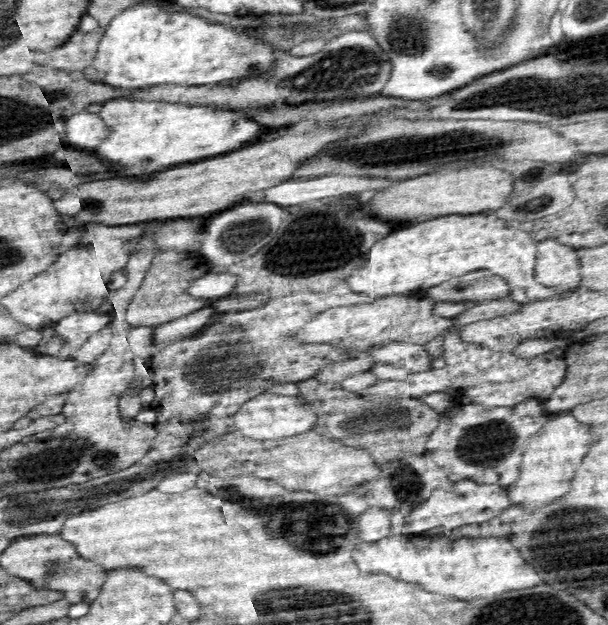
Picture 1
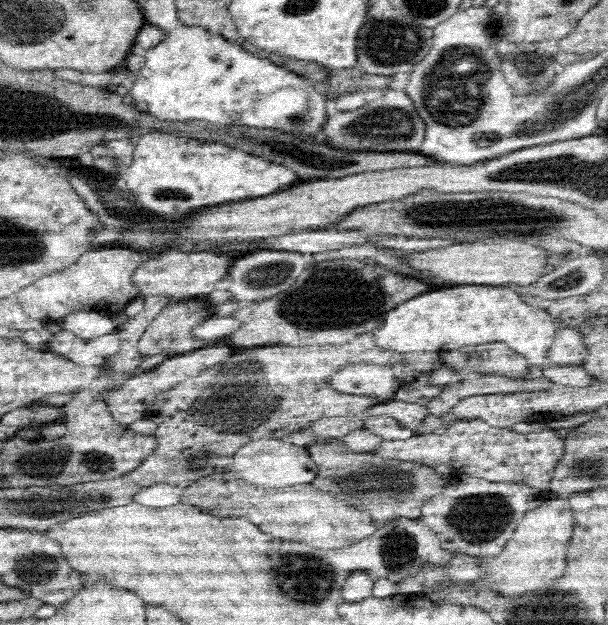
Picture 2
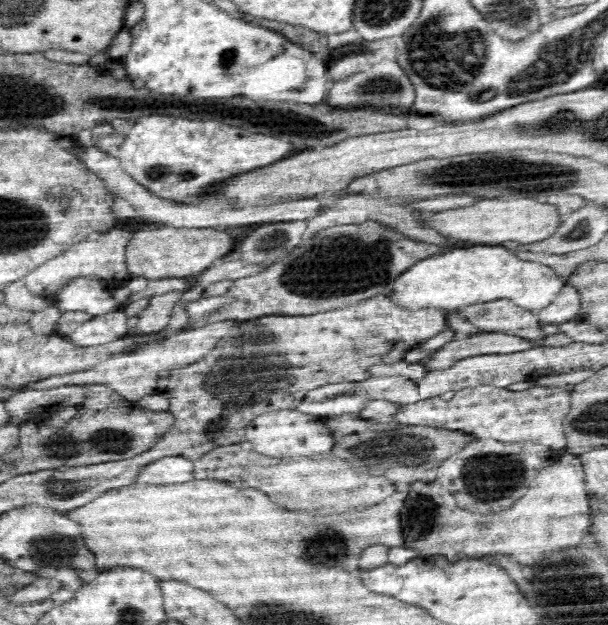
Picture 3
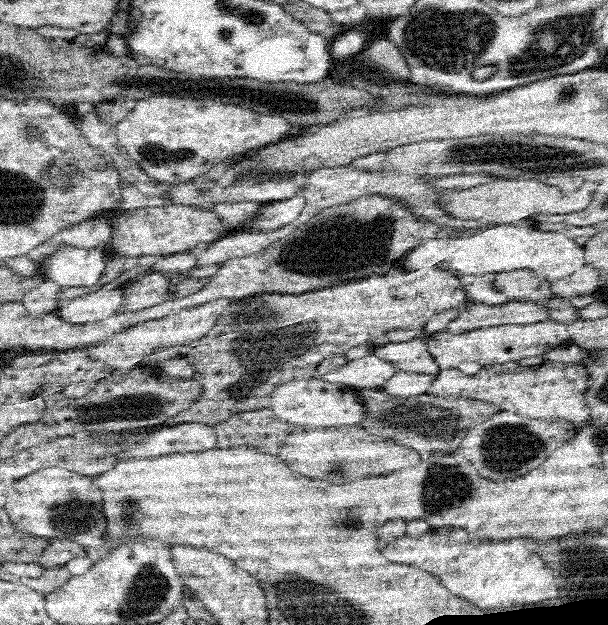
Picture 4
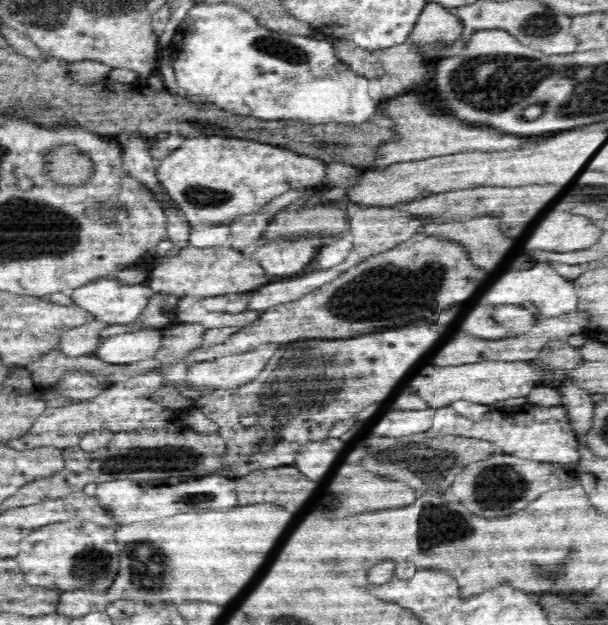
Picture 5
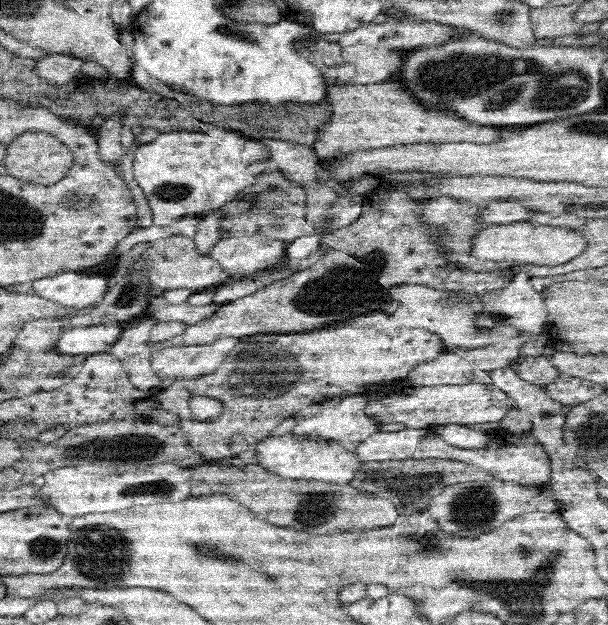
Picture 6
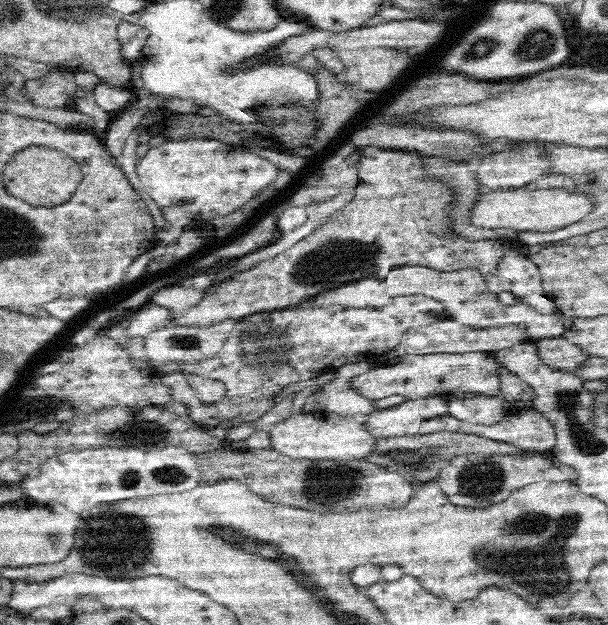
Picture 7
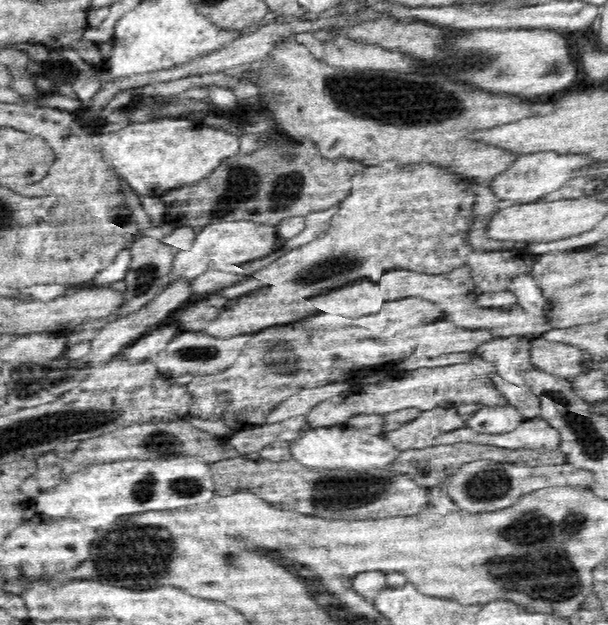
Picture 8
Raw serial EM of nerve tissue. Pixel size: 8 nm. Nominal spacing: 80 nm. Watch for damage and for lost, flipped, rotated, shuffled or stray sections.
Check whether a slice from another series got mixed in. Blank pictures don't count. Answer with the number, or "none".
none

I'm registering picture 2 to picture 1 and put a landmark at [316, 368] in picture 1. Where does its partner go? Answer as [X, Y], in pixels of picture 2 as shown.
[321, 419]

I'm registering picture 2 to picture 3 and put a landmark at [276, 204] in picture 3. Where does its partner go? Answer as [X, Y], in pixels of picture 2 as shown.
[276, 235]

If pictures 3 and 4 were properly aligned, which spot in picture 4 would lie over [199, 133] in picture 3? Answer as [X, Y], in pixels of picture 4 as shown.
[198, 110]

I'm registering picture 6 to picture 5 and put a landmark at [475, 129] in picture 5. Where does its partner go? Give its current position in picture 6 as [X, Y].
[432, 119]

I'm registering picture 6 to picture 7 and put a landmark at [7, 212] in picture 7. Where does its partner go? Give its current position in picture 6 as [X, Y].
[0, 194]

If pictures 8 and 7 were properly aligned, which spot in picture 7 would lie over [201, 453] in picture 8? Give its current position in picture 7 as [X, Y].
[188, 444]

